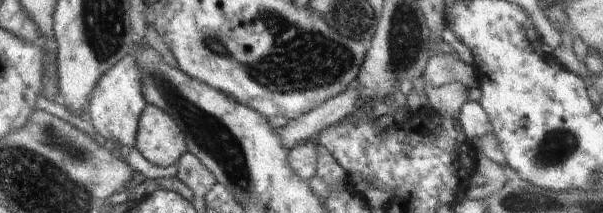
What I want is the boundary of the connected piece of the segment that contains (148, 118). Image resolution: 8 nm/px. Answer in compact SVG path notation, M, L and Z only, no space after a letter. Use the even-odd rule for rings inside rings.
M146 104L141 113L134 147L149 163L163 167L178 164L178 160L187 152L183 133L177 123L163 109L150 104Z

